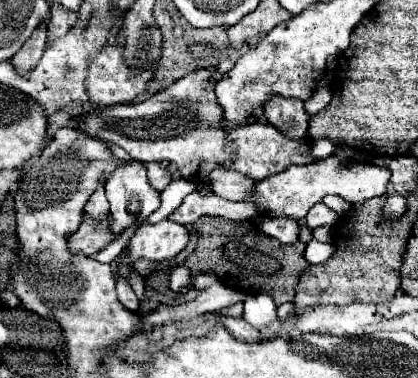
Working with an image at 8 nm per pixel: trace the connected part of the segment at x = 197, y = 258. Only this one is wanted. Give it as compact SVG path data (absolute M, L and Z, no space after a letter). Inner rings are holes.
M202 216L196 224L190 224L186 228L190 232L192 230L198 232L196 250L188 254L186 260L182 262L194 276L204 272L214 272L222 284L240 290L244 294L250 294L250 290L270 294L276 306L294 300L298 278L306 268L310 268L310 264L304 260L306 244L302 242L280 244L270 236L262 236L262 232L258 232L254 224L250 224L248 220L234 222L226 218Z

